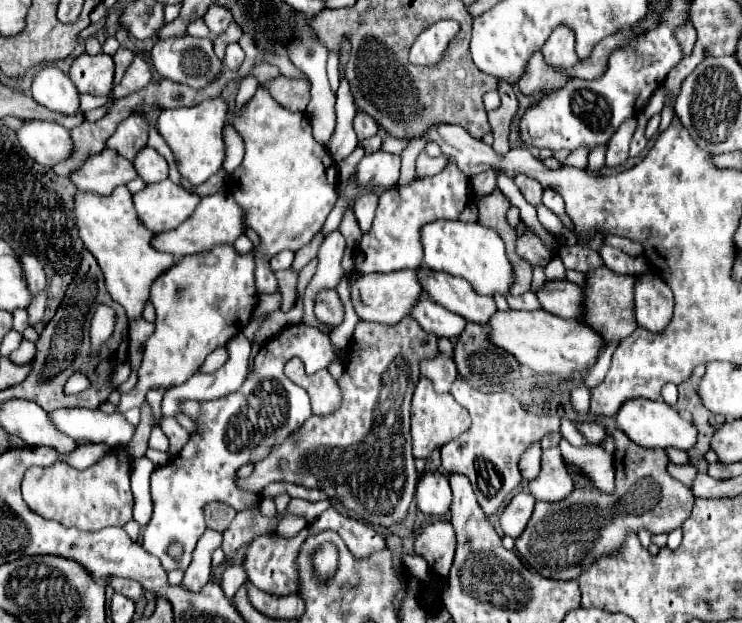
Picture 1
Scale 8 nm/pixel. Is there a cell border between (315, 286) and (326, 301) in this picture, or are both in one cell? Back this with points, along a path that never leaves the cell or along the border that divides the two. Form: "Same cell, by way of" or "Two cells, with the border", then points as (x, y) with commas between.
Two cells, with the border (330, 329), (327, 328), (327, 325), (324, 325), (316, 317), (316, 314), (314, 313), (315, 296), (318, 296), (318, 293), (322, 289), (335, 288)

